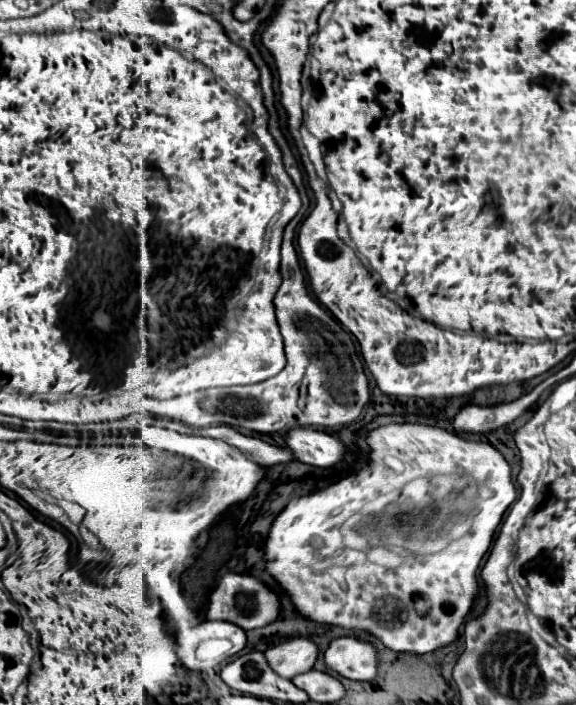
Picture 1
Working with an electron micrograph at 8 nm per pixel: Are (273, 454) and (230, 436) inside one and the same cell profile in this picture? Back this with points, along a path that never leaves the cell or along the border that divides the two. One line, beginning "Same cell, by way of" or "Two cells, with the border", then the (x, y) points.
Same cell, by way of (252, 445)

